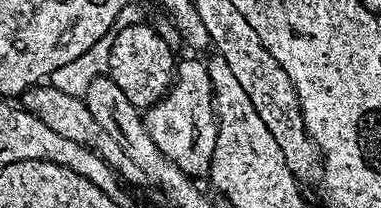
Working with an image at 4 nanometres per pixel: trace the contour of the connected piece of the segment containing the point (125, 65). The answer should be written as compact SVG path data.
M131 22L126 25L115 32L115 38L111 38L107 70L128 101L140 111L144 111L163 99L171 87L175 78L176 56L173 55L173 46L165 40L163 34L150 27L147 22Z

